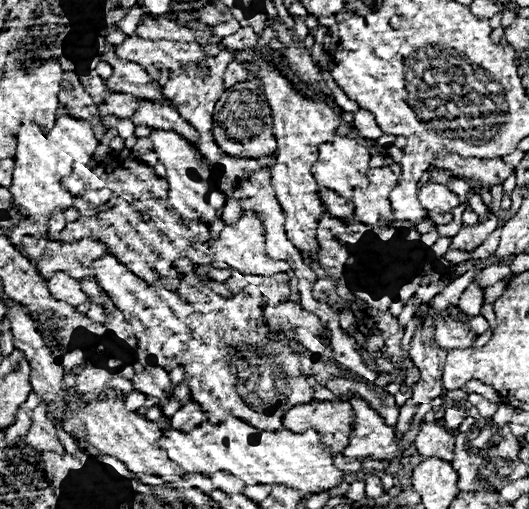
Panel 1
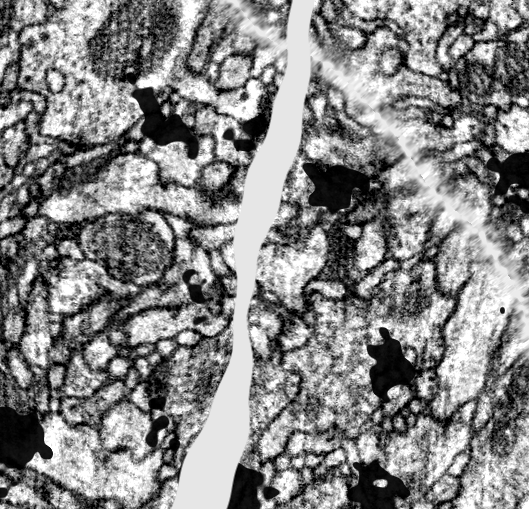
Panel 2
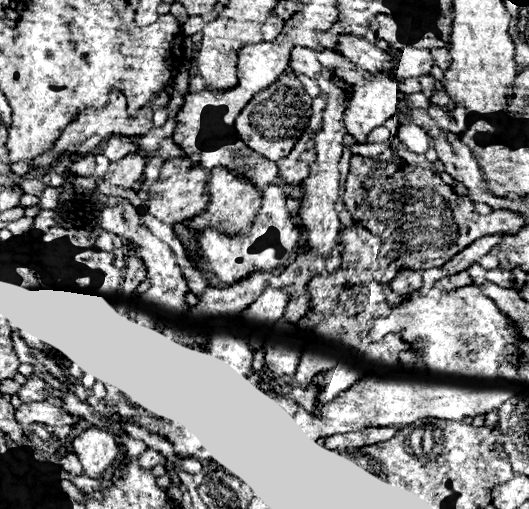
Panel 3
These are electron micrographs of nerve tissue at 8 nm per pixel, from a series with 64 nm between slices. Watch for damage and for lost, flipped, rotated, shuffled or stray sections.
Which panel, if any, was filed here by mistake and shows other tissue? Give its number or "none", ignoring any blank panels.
none

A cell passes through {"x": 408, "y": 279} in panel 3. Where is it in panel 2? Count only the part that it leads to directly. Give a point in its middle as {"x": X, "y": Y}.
{"x": 291, "y": 389}

